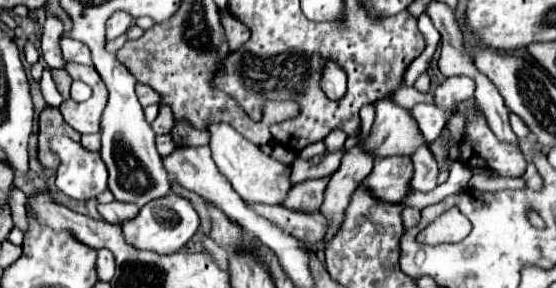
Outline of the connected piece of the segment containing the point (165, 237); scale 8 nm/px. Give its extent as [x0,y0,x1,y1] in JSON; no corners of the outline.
[123,193,201,253]

